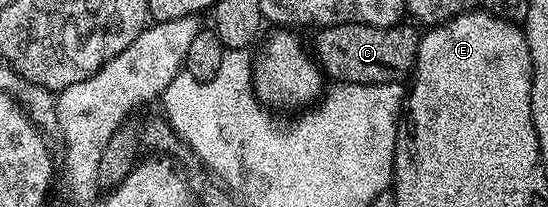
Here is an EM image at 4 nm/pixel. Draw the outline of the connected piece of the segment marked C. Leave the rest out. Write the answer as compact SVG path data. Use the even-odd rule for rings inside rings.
M328 24L315 36L313 56L322 75L344 84L387 84L403 82L412 75L420 33L411 28L374 28L368 24Z

